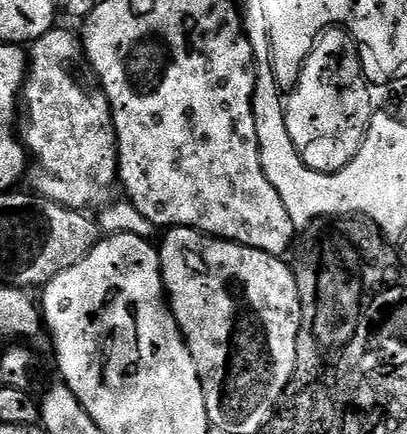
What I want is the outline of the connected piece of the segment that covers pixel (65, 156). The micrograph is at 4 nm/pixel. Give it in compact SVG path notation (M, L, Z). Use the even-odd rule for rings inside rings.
M53 26L49 32L33 40L28 52L28 76L24 80L22 93L22 104L28 107L28 113L25 116L23 113L18 124L20 143L30 157L26 184L28 180L27 187L35 195L64 208L92 210L88 208L95 209L109 203L113 199L112 187L115 189L118 184L120 167L116 158L116 131L110 102L88 65L81 37L60 27Z

